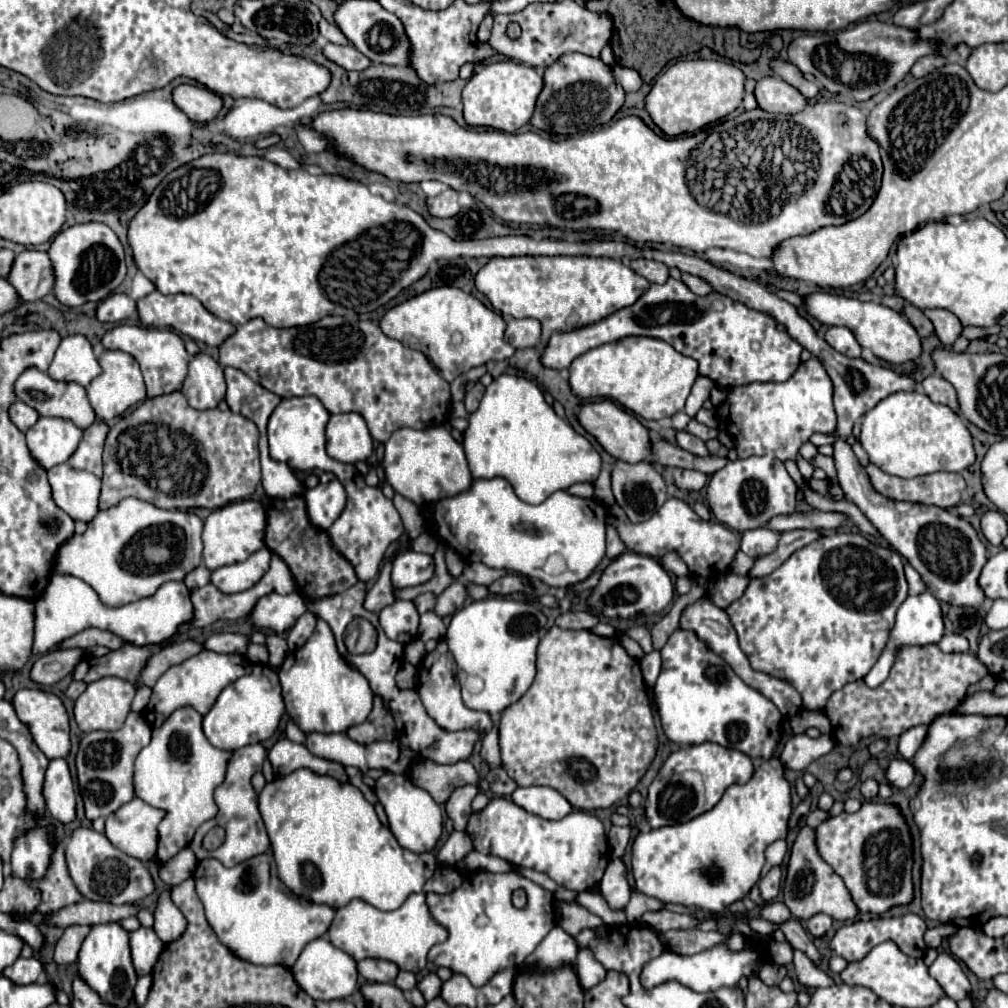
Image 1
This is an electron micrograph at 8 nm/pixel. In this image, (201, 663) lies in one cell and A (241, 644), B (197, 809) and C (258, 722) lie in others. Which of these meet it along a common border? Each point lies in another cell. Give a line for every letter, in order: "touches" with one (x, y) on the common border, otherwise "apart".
A: touches (223, 652)
B: touches (176, 710)
C: touches (226, 686)

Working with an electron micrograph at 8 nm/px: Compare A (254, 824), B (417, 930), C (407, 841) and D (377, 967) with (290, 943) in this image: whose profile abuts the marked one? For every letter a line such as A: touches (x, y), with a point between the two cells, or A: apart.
A: touches (239, 862)
B: touches (330, 923)
C: apart
D: apart

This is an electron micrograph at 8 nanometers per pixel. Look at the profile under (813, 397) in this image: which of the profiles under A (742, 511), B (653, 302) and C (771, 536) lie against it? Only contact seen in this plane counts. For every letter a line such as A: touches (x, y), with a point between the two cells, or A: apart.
A: touches (762, 455)
B: touches (766, 381)
C: apart

